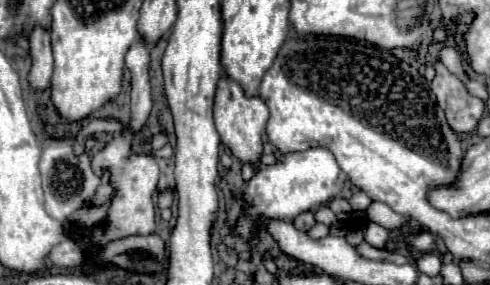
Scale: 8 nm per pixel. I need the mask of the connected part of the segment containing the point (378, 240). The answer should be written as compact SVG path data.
M370 220L365 222L362 231L365 241L377 249L384 248L384 245L389 239L388 230Z

